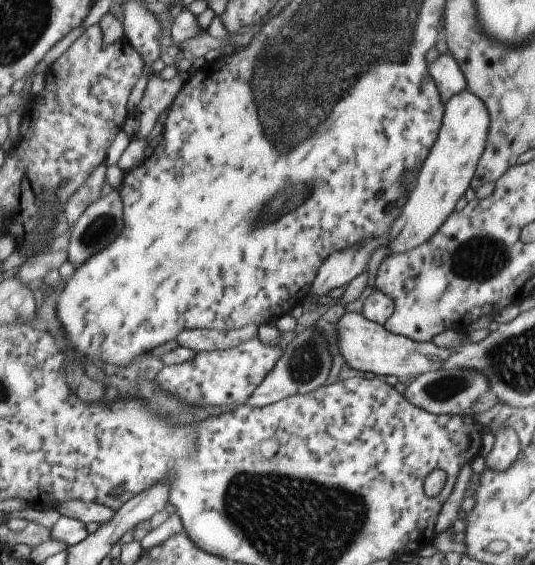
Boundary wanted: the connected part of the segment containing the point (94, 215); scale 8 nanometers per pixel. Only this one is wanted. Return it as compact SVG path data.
M118 189L100 196L84 210L71 227L71 240L67 249L67 259L76 268L120 235L122 212L123 199Z

